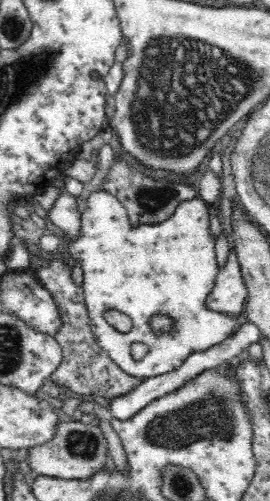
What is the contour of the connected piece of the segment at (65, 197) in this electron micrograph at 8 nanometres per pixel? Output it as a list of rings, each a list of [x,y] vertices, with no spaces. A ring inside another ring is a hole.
[[[67,191],[60,195],[57,200],[54,201],[52,207],[46,210],[46,219],[50,219],[50,222],[52,222],[58,230],[66,232],[68,240],[78,237],[78,231],[80,231],[82,221],[76,196],[72,196],[72,194],[69,194]]]

